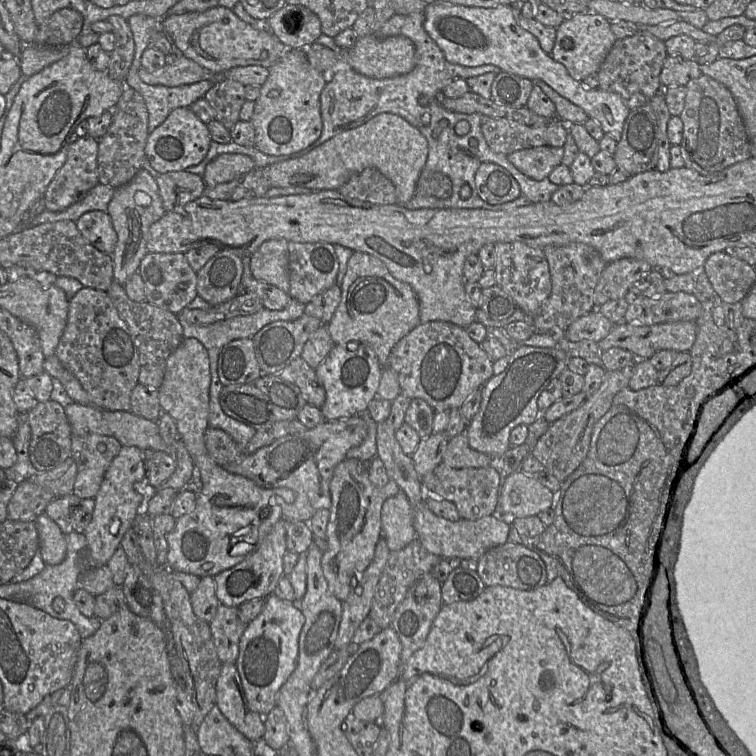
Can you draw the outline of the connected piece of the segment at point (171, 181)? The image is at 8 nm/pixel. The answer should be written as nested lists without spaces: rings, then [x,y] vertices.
[[[186,170],[159,174],[155,180],[166,211],[172,211],[196,200],[206,189],[202,176]]]

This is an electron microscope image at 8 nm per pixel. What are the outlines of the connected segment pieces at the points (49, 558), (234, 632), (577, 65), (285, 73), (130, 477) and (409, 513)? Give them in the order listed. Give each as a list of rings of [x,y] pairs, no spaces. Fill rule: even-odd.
[[[44,512],[35,522],[39,538],[39,552],[44,563],[46,565],[60,564],[66,558],[66,535]]]
[[[220,604],[209,626],[221,662],[235,663],[241,636],[247,627],[239,618],[238,607]]]
[[[575,14],[571,19],[564,20],[556,31],[556,40],[551,56],[563,64],[571,77],[579,82],[598,72],[617,40],[611,30],[611,22],[599,14]]]
[[[289,49],[269,69],[269,76],[260,87],[260,95],[255,101],[255,108],[250,122],[255,130],[255,147],[261,152],[279,156],[301,151],[314,143],[322,133],[320,95],[326,85],[323,71],[313,67],[305,49]]]
[[[122,446],[105,473],[94,498],[95,507],[91,522],[83,533],[90,555],[99,566],[106,565],[116,549],[121,546],[124,534],[133,526],[149,494],[155,489],[158,488],[150,487],[147,480],[145,453],[134,446]]]
[[[403,491],[383,503],[381,525],[381,537],[391,552],[404,548],[417,538],[414,509]]]

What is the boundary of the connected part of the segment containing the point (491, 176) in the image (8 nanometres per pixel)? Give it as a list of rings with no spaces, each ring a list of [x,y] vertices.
[[[482,162],[475,174],[475,185],[479,197],[488,204],[502,204],[521,195],[514,177],[503,167]]]

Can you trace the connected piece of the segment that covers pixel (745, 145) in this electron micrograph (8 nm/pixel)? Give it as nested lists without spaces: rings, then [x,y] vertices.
[[[704,74],[689,81],[686,88],[685,106],[679,116],[683,122],[680,148],[685,167],[708,175],[750,158],[748,134],[732,93]]]

